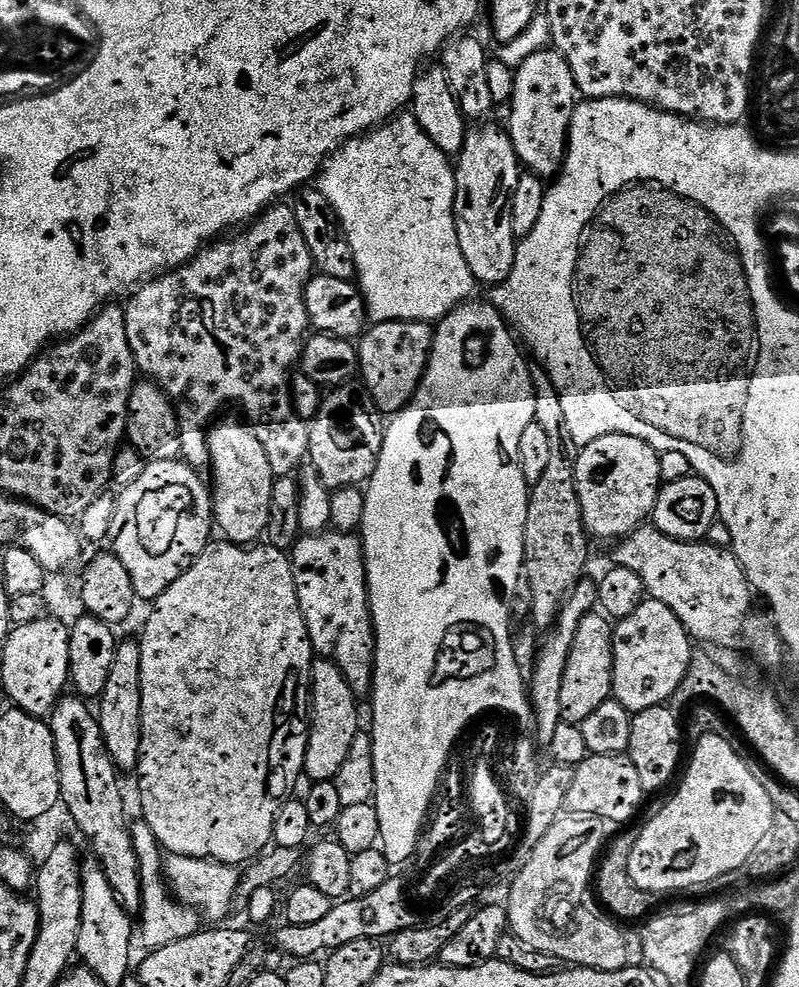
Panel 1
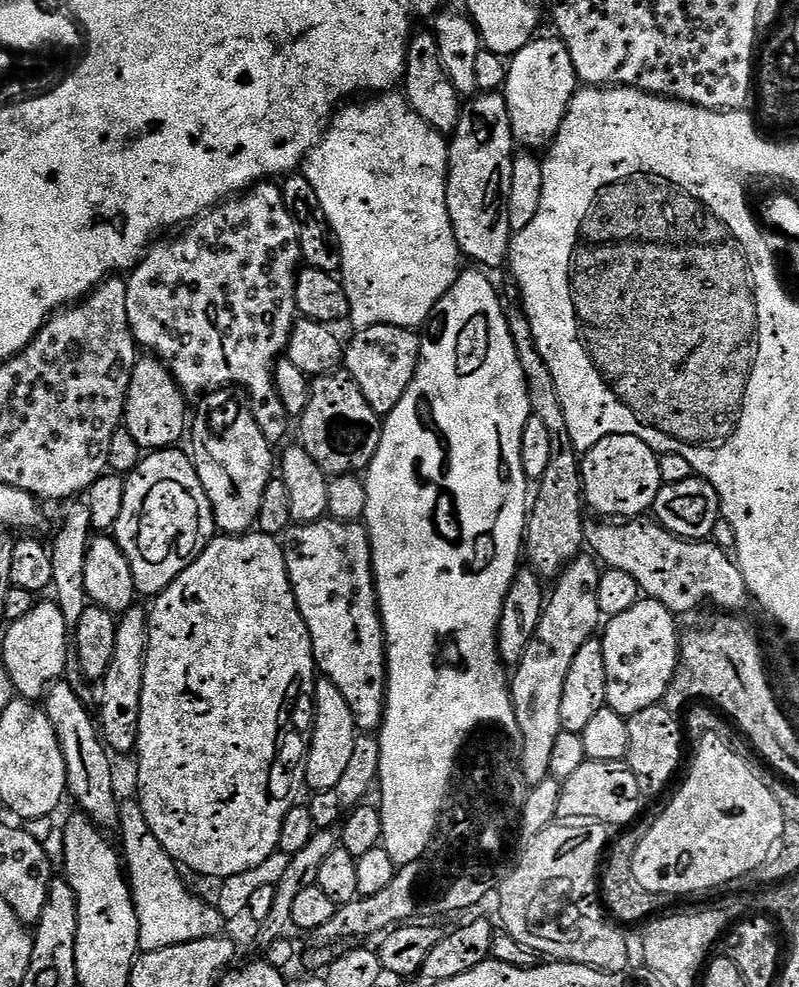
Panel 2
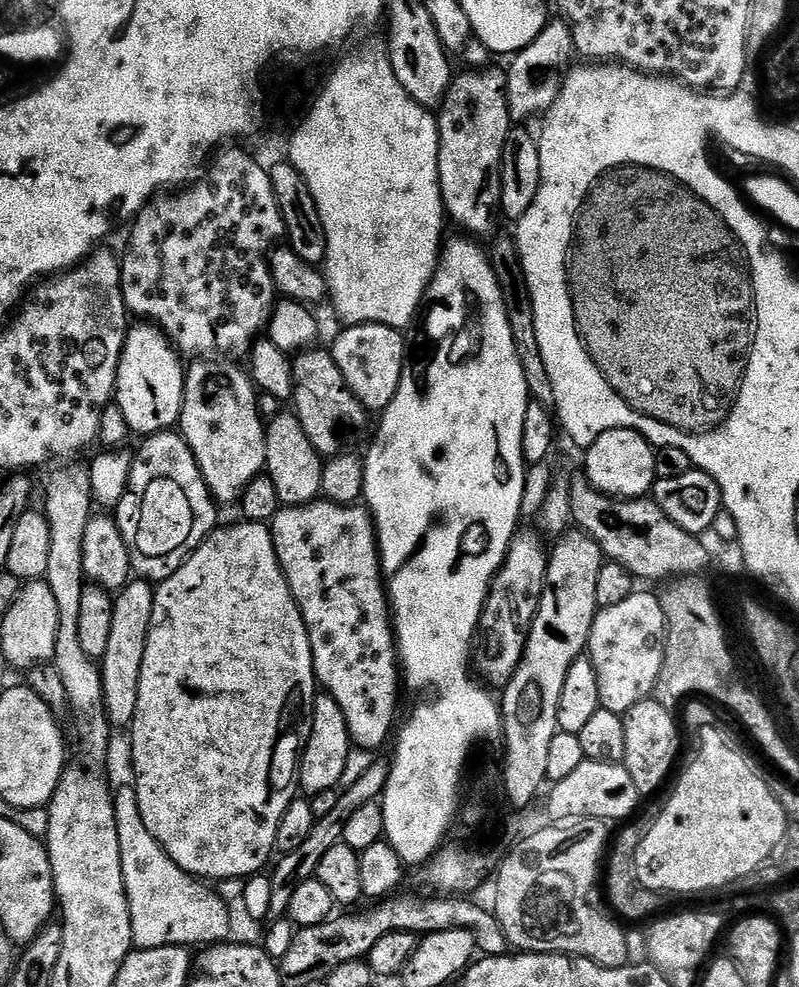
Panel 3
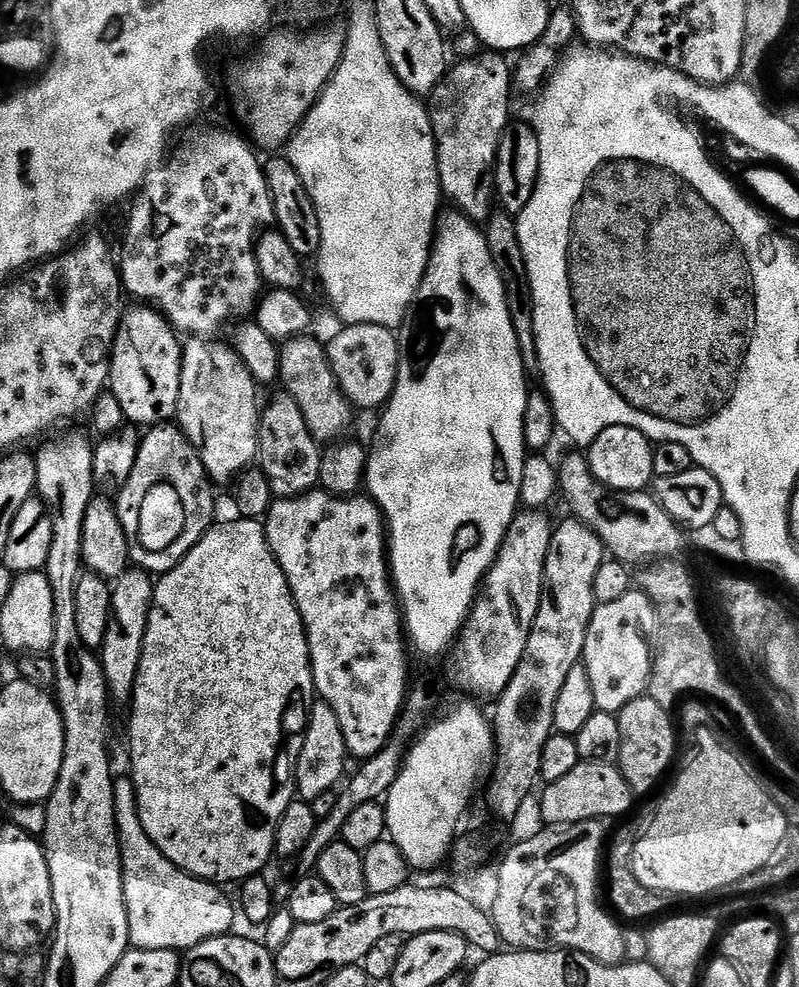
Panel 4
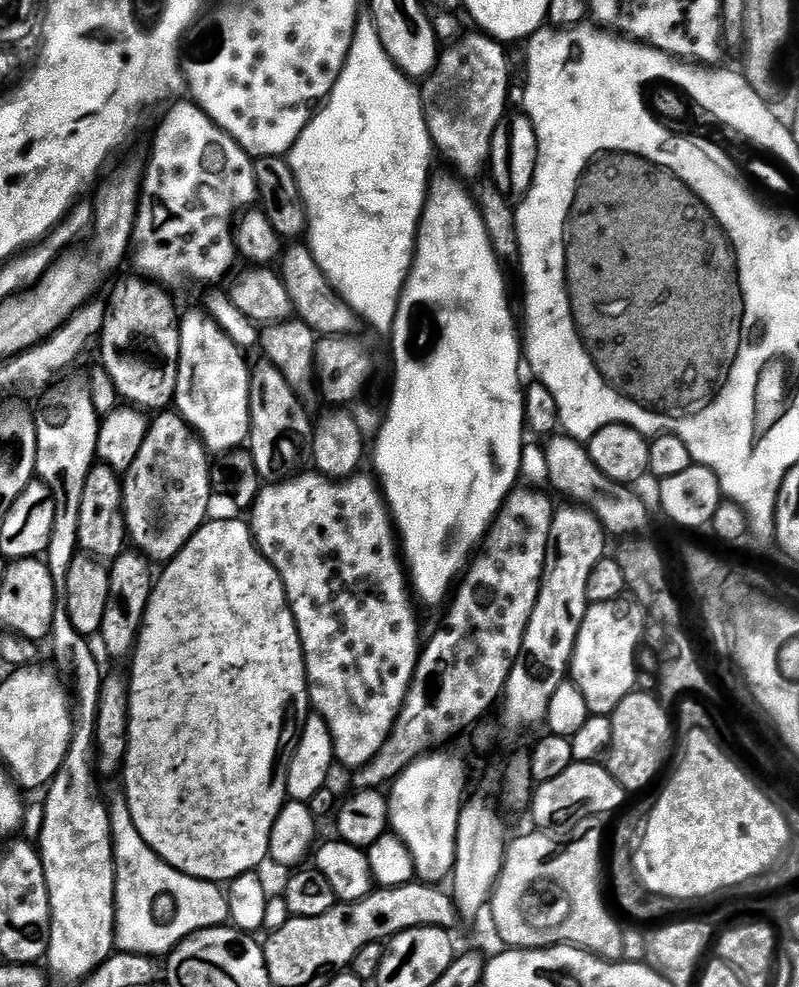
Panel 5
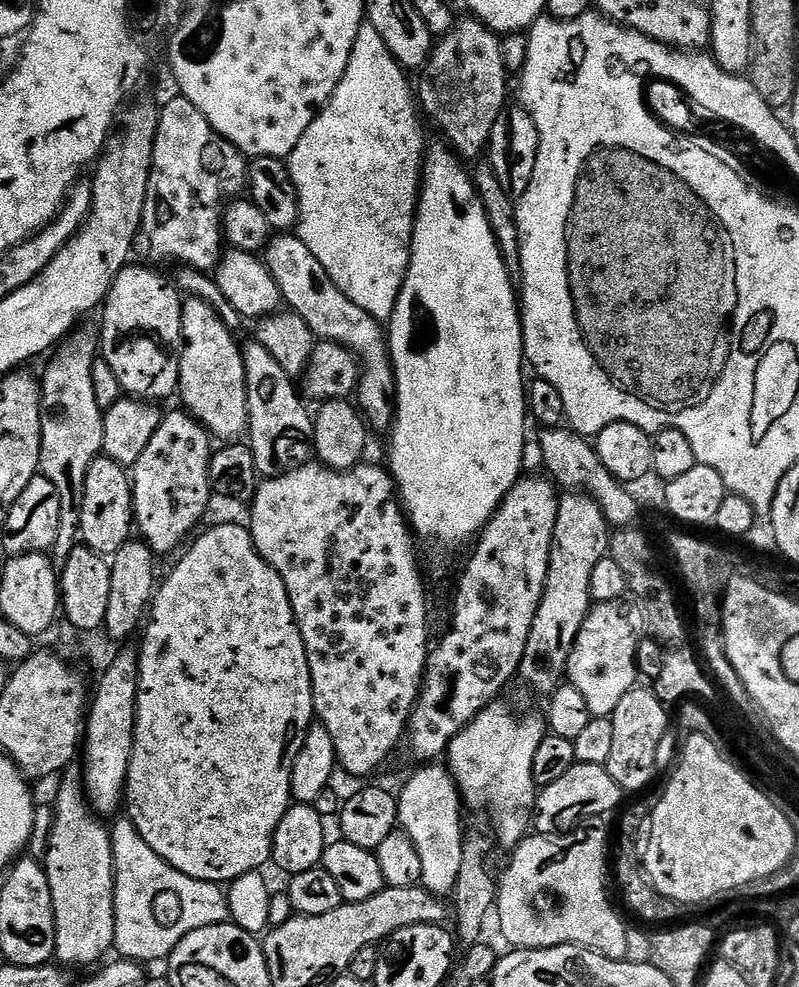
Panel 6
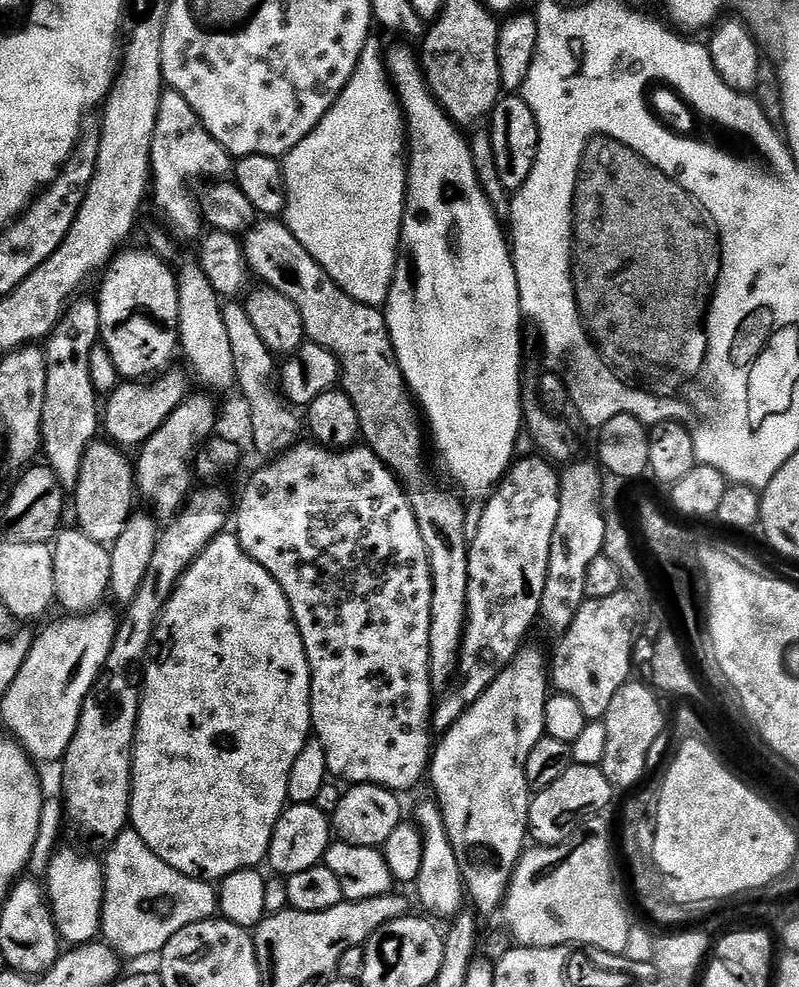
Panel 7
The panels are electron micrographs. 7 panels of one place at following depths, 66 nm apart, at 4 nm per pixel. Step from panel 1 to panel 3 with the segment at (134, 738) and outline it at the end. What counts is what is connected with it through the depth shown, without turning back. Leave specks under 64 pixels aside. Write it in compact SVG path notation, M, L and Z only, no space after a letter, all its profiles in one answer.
M143 578L129 580L114 596L110 642L99 665L108 722L116 730L127 729L134 718L134 710L138 710L138 678L142 678L142 658L146 658L146 638L150 634L155 597L153 585Z

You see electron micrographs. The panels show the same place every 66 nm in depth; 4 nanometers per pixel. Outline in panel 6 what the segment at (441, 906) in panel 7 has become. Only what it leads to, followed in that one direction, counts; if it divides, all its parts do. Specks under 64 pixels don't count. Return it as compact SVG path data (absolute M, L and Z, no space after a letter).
M424 766L408 780L408 785L398 792L396 819L399 827L414 842L418 858L422 858L420 884L438 897L448 898L456 891L458 870L462 870L464 837L466 829L460 825L462 801L460 789L447 767Z

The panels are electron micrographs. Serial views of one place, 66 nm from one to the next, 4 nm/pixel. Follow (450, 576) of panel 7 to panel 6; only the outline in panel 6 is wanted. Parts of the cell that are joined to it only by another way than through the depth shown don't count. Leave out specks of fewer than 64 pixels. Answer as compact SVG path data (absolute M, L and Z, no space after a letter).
M273 235L266 249L266 263L274 282L278 282L287 307L300 316L306 326L310 326L312 333L321 341L342 345L359 359L362 369L358 389L359 411L373 429L391 429L396 419L396 374L381 321L366 314L362 306L354 306L354 302L334 286L322 262L310 254L299 235Z

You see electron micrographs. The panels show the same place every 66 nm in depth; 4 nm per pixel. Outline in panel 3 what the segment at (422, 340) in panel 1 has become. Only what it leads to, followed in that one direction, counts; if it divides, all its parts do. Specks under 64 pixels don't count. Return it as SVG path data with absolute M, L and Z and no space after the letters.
M354 324L330 345L330 351L338 370L342 370L344 387L349 388L367 408L369 413L380 414L390 406L394 394L398 394L400 379L406 363L405 333L385 324Z

